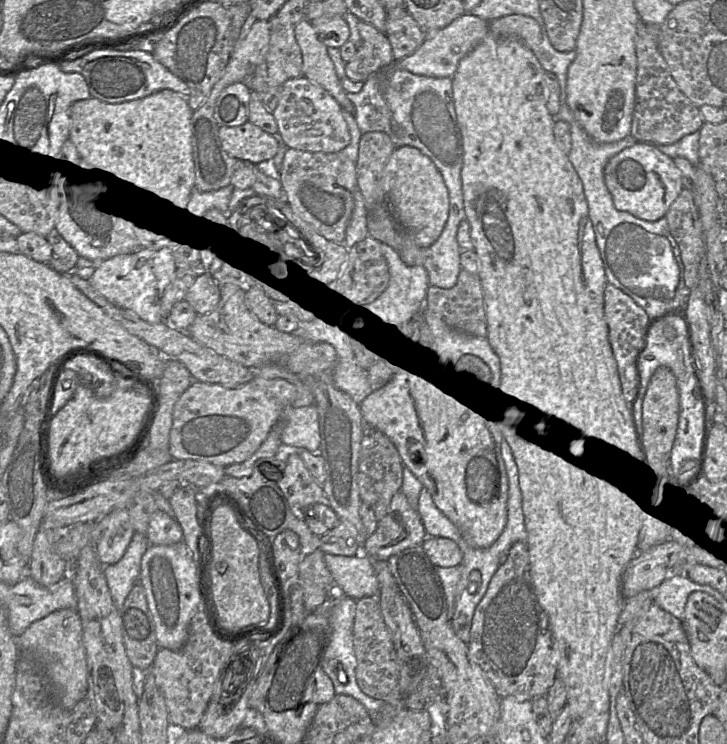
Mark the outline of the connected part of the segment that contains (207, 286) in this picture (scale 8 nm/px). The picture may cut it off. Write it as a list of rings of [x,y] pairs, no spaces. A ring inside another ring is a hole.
[[[196,273],[185,298],[197,315],[203,315],[216,308],[220,301],[219,284],[208,273]]]

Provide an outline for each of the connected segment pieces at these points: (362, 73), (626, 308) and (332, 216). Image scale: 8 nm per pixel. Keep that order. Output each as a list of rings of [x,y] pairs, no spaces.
[[[359,22],[361,46],[352,61],[346,63],[346,76],[355,82],[365,82],[378,71],[385,71],[394,62],[391,44],[384,32],[368,22]]]
[[[609,283],[604,290],[604,317],[608,326],[608,339],[617,363],[622,396],[627,404],[632,405],[639,391],[637,359],[645,346],[651,320],[629,295]]]
[[[287,148],[279,180],[286,193],[286,201],[299,216],[324,238],[336,243],[343,243],[346,229],[354,209],[354,192],[358,188],[356,162],[351,161],[342,152],[322,153],[308,152]]]

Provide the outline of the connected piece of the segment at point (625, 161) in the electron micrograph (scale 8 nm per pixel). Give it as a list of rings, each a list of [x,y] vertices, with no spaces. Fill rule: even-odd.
[[[643,142],[612,157],[605,166],[604,179],[617,210],[650,222],[663,218],[683,189],[681,173],[673,159],[659,151],[654,144]]]

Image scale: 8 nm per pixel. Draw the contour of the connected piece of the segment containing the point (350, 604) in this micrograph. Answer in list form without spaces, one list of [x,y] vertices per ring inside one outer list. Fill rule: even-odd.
[[[341,596],[334,602],[328,616],[330,625],[330,639],[322,661],[322,669],[331,679],[335,694],[353,697],[359,701],[369,713],[371,713],[378,710],[385,703],[385,701],[366,695],[361,691],[357,684],[355,675],[357,660],[353,648],[355,610],[356,600],[350,597]],[[340,668],[346,673],[346,683],[342,683],[338,678],[338,670]]]

